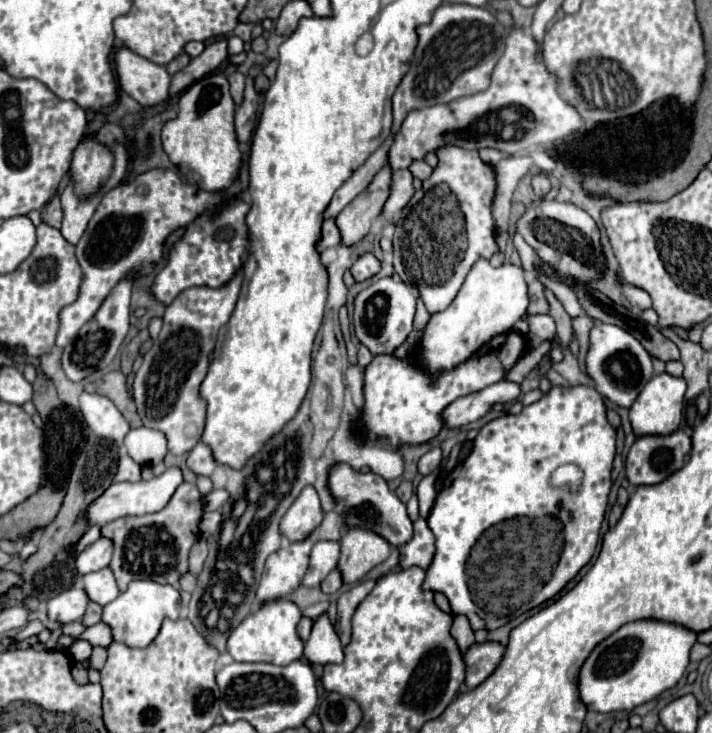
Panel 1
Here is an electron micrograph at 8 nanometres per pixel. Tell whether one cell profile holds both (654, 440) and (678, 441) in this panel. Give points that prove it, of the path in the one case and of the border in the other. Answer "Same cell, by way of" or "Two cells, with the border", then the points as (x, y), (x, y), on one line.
Same cell, by way of (666, 443)

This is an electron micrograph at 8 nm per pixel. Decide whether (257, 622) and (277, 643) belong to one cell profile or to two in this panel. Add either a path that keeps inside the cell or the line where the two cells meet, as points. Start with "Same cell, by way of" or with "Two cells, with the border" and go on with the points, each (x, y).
Same cell, by way of (274, 638)

